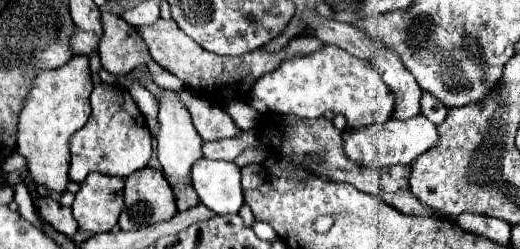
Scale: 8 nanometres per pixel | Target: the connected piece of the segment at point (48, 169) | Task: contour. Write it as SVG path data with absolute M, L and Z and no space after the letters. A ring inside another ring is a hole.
M74 56L66 66L38 74L34 80L34 88L22 108L18 124L18 154L26 158L32 182L38 186L46 186L48 192L54 196L64 194L70 182L68 140L86 124L90 116L92 88L94 84L90 78L88 56Z

